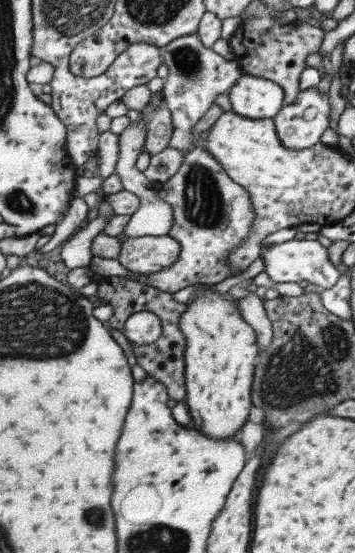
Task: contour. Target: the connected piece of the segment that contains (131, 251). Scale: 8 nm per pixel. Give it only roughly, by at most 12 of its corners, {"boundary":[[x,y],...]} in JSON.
{"boundary":[[168,235],[120,241],[118,263],[150,274],[176,264],[180,244]]}

